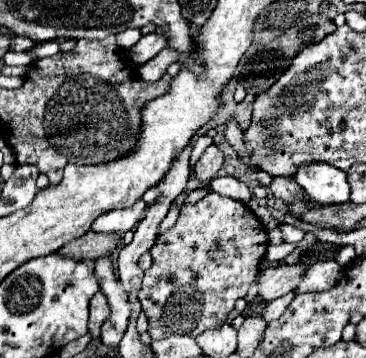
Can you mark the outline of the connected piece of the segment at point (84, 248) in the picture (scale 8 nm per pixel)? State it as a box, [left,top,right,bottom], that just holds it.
[58,232,118,260]

